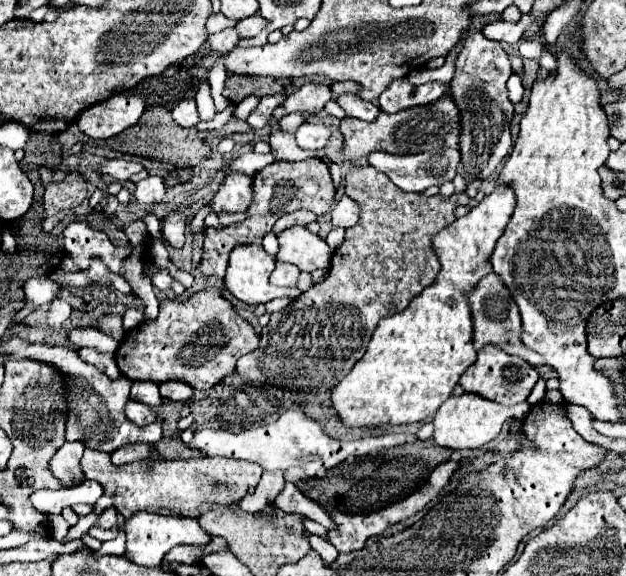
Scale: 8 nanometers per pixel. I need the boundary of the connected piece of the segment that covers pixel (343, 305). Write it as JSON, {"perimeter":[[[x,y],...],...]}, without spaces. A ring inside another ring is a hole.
{"perimeter":[[[351,167],[345,193],[359,205],[357,225],[345,231],[345,243],[335,249],[327,279],[313,285],[283,311],[271,315],[269,325],[261,331],[259,349],[237,363],[237,371],[243,379],[265,381],[281,389],[303,393],[333,389],[337,381],[365,355],[379,319],[403,311],[417,293],[433,283],[435,273],[439,273],[437,255],[431,251],[431,239],[443,227],[453,223],[453,211],[457,207],[455,197],[441,201],[439,197],[405,193],[385,173],[379,173],[373,167]]]}

